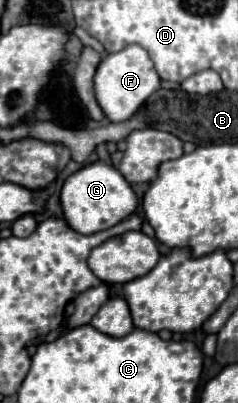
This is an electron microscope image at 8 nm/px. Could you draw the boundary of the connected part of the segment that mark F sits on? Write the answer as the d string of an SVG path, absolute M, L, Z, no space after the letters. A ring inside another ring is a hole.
M127 45L117 53L105 55L97 67L93 81L99 107L109 121L127 121L145 103L145 99L159 89L161 83L157 71L153 69L149 53L145 53L145 49L141 49L139 45Z

